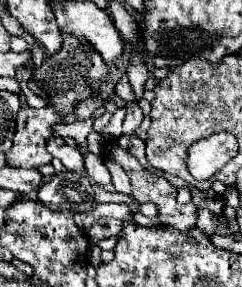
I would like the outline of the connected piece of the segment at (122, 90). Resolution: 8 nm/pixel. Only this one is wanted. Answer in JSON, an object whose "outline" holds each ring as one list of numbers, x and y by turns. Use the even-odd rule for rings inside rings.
{"outline":[[123,75,117,83,115,83,115,93,123,99,123,101,127,101,127,103,131,103,135,97,133,97,133,89,131,89,131,85,129,85,129,79,127,79,127,75]]}

